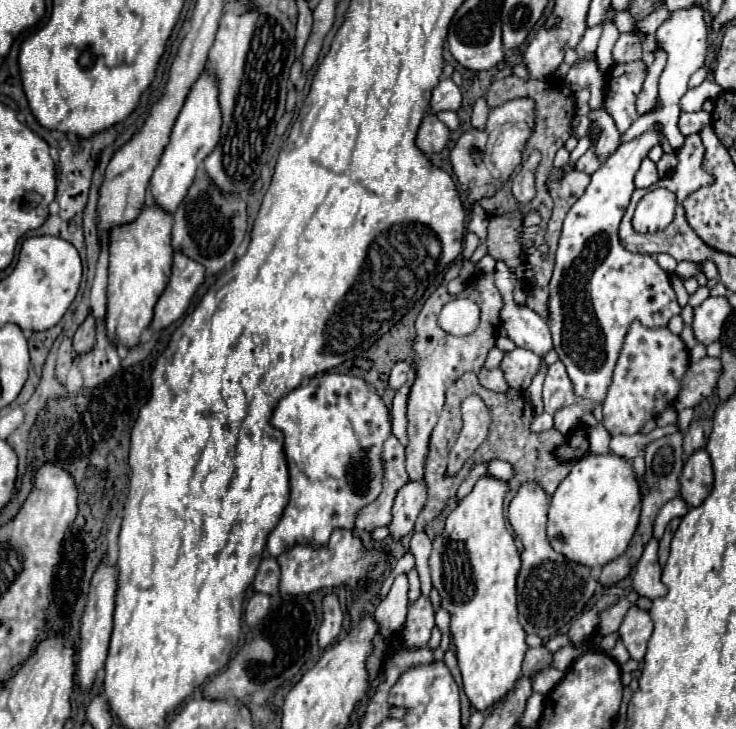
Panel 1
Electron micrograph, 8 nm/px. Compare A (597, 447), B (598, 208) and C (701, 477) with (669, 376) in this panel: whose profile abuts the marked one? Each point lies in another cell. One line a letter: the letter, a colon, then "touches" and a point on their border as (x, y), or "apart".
A: touches (606, 429)
B: touches (621, 349)
C: apart

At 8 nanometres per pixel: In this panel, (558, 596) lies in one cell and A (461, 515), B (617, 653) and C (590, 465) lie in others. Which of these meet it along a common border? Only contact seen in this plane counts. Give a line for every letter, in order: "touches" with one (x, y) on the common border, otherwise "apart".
A: touches (516, 597)
B: apart
C: touches (554, 548)

